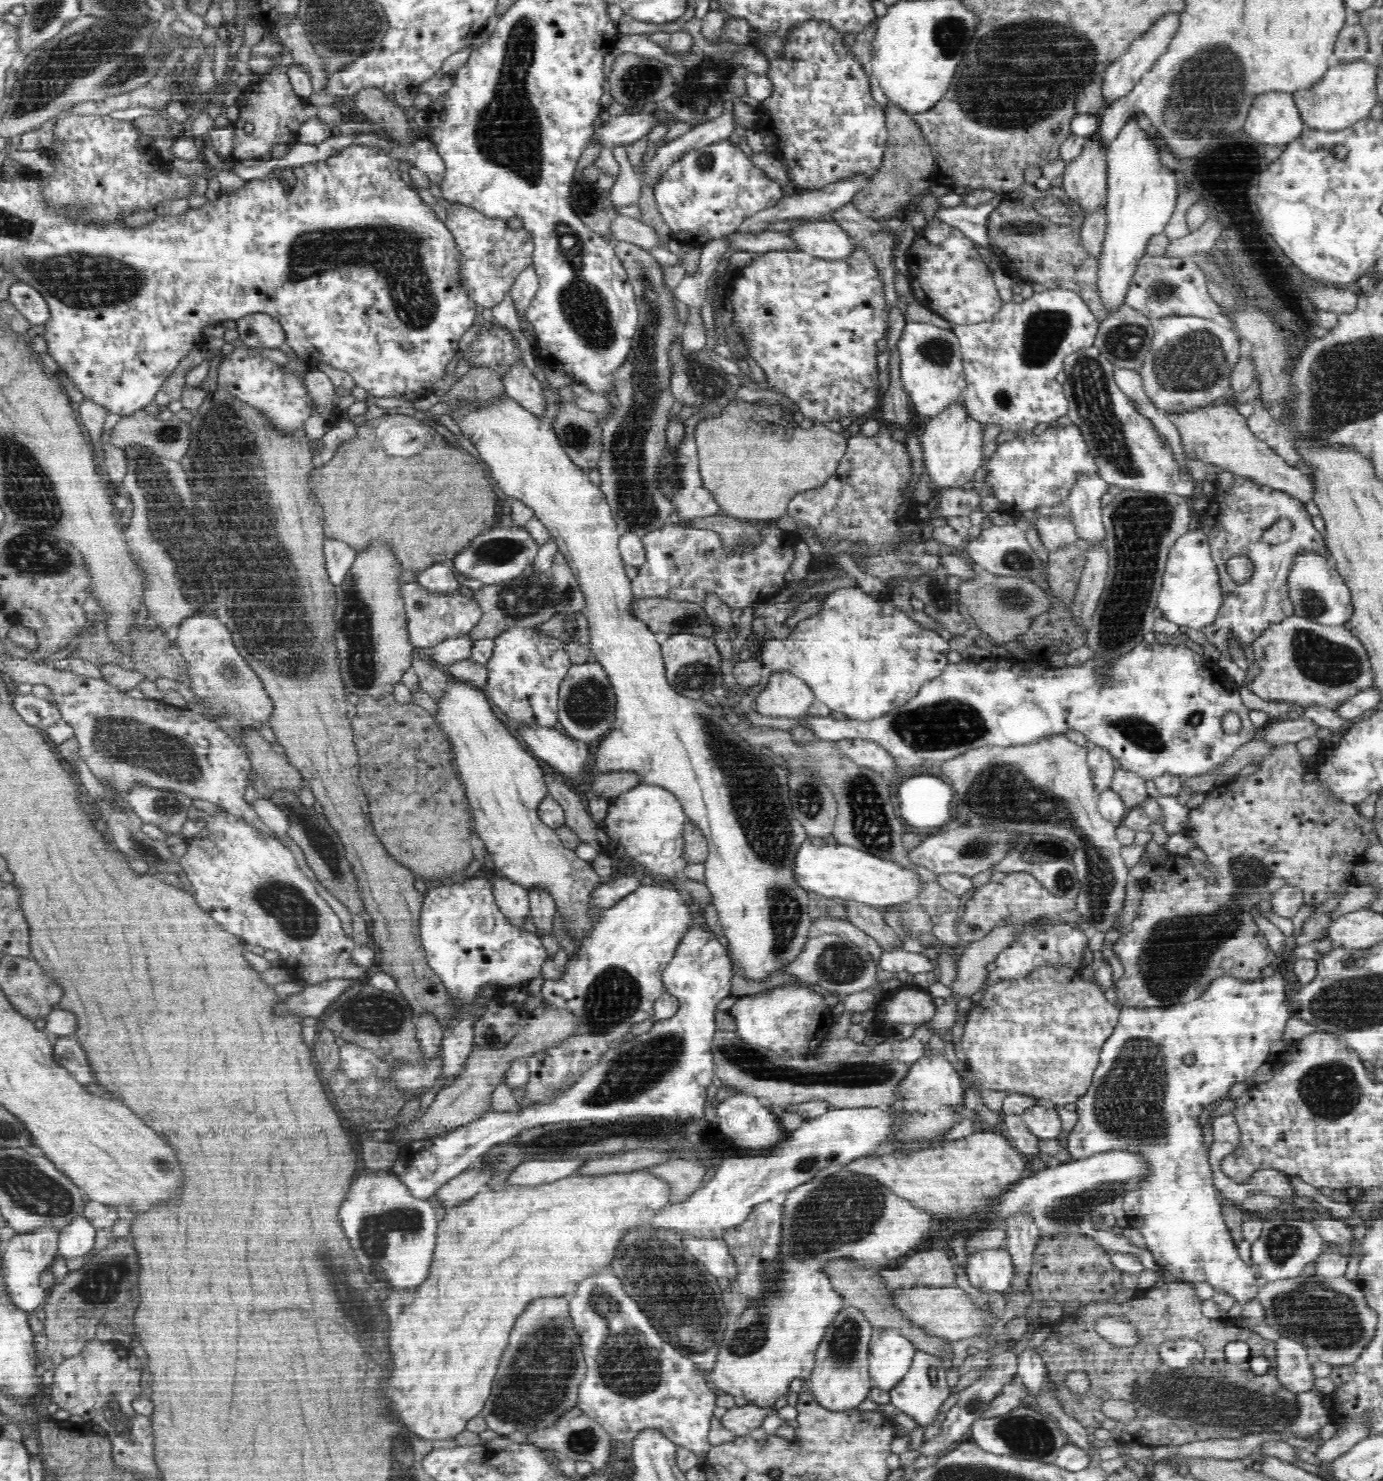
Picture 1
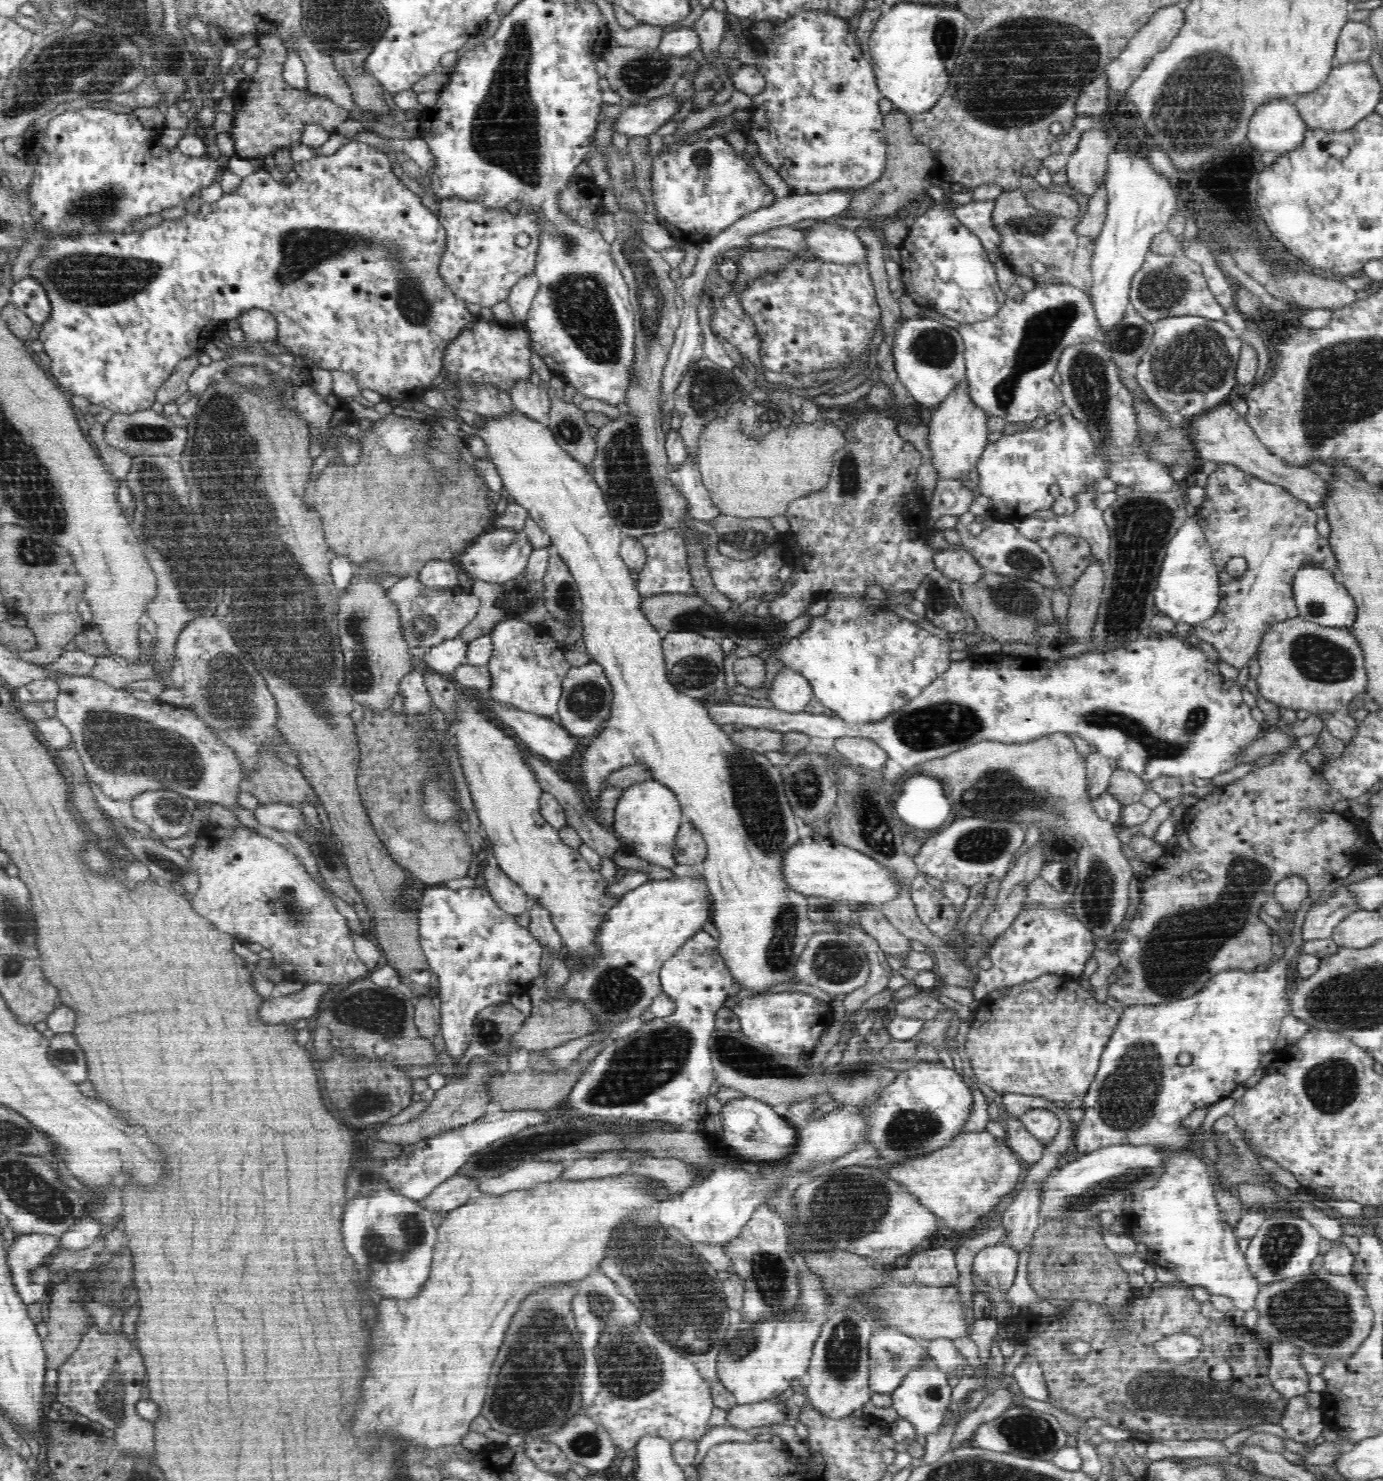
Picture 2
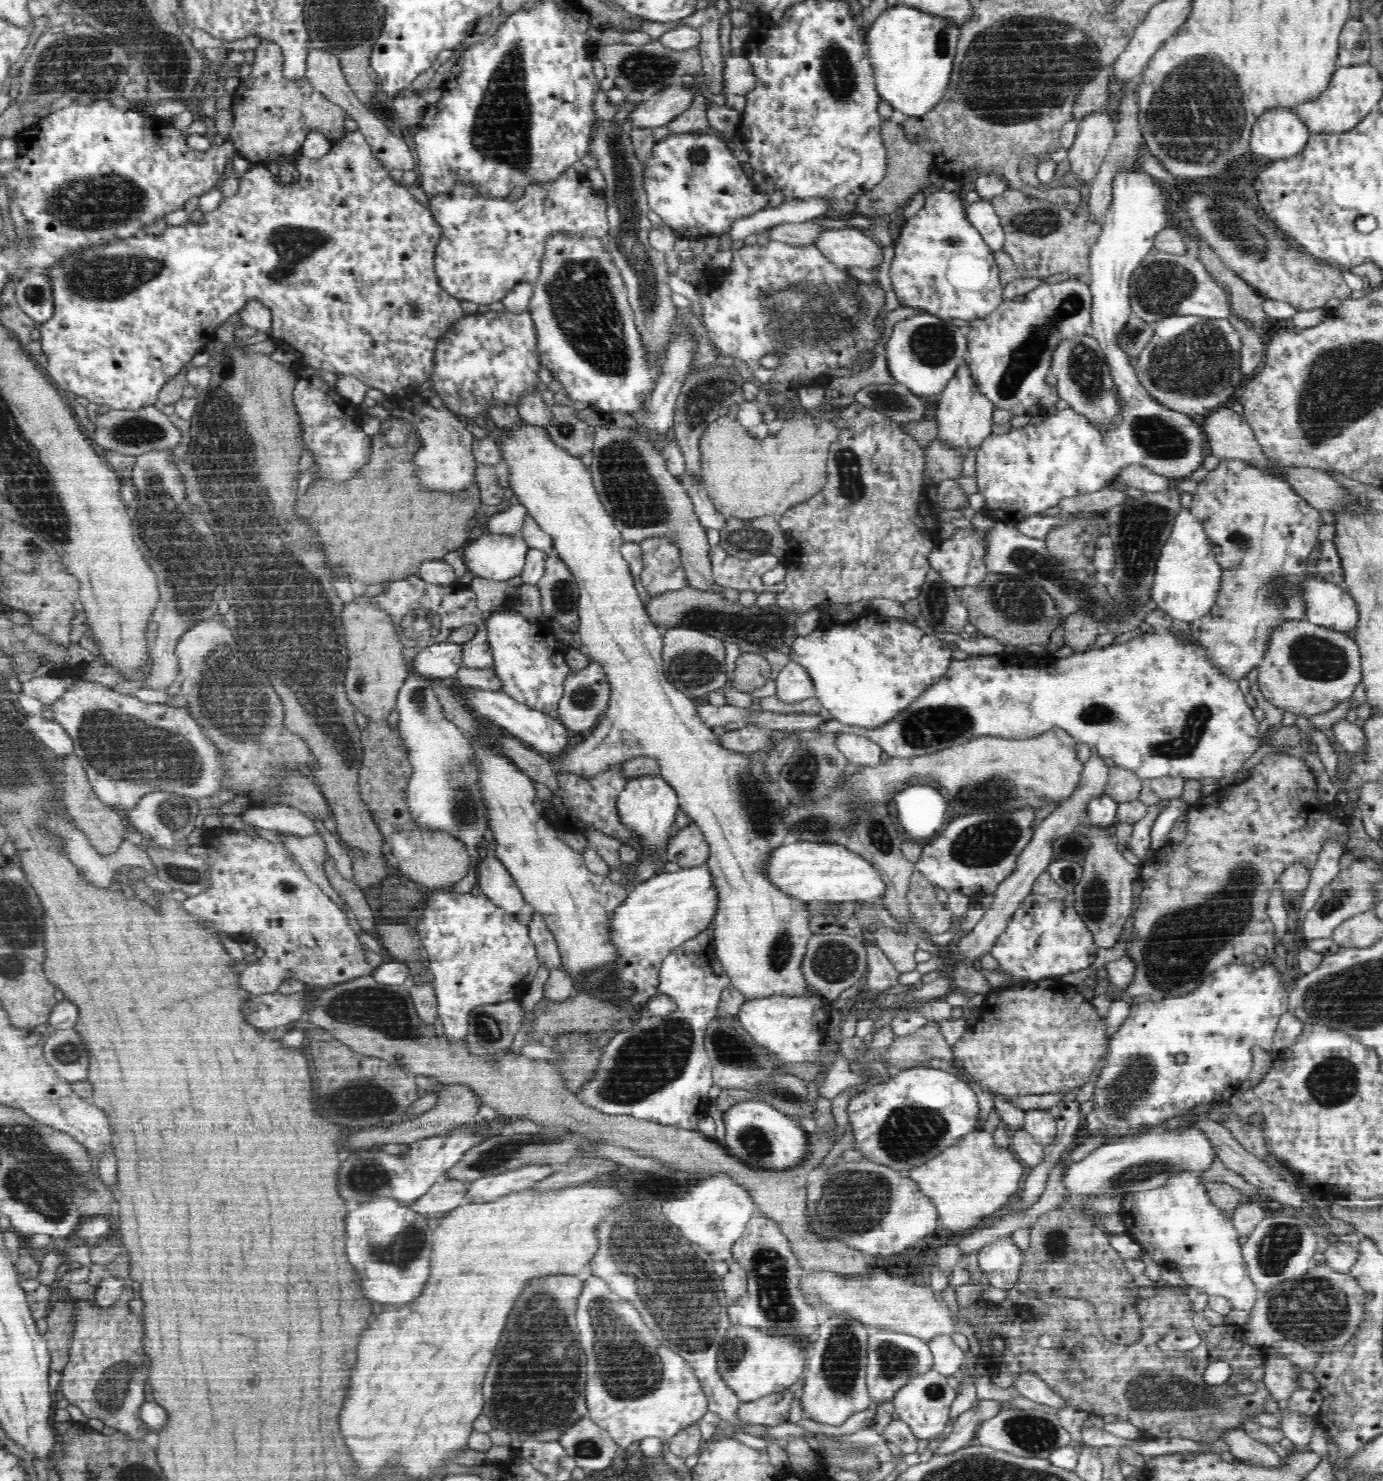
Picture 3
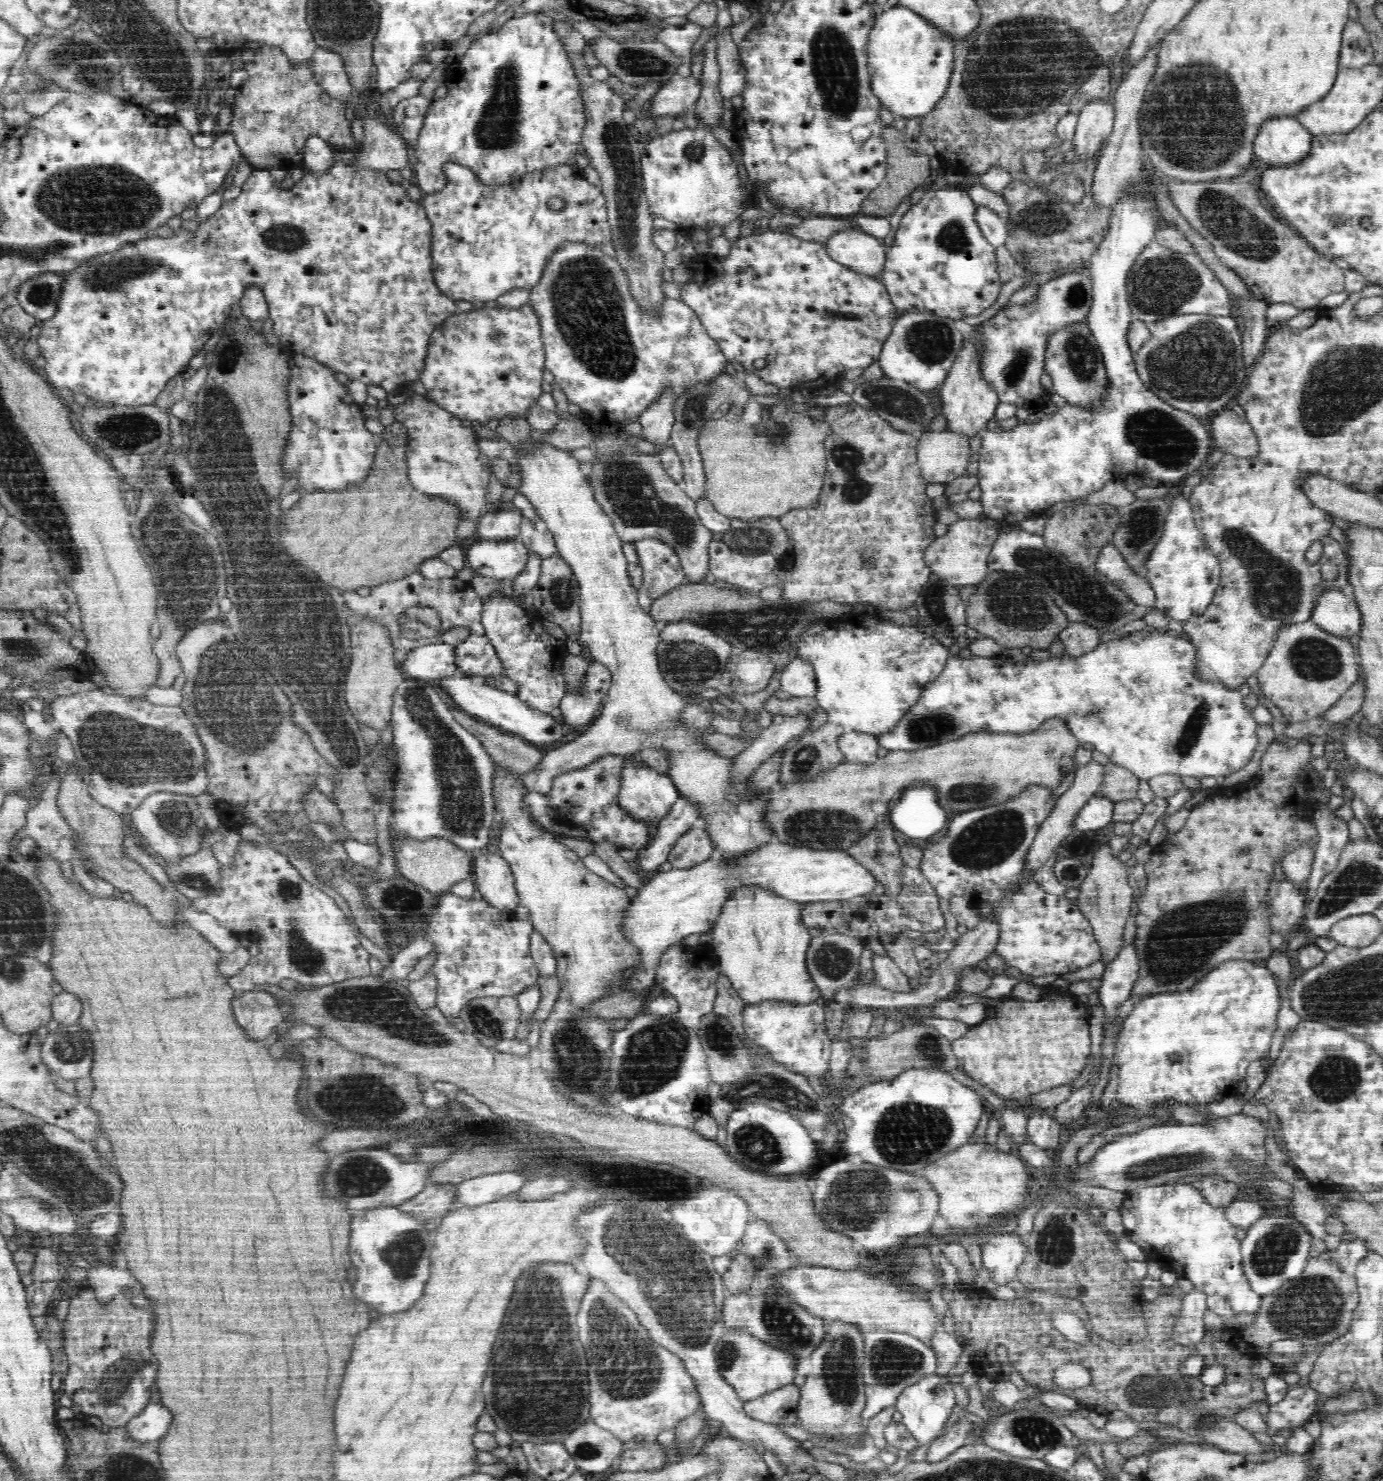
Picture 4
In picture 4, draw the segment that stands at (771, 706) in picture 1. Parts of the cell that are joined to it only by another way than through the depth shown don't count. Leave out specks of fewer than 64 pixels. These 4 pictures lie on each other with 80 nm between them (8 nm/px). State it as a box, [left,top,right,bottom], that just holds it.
[780,657,817,696]

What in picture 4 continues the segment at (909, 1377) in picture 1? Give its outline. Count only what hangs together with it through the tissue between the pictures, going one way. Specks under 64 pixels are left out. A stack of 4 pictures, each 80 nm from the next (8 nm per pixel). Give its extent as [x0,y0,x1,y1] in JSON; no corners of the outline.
[895,1373,954,1446]

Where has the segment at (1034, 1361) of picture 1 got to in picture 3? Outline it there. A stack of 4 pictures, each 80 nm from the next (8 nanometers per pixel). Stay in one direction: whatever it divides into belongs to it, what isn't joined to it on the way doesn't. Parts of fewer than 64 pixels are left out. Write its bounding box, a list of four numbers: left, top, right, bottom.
[1013,1368,1065,1408]

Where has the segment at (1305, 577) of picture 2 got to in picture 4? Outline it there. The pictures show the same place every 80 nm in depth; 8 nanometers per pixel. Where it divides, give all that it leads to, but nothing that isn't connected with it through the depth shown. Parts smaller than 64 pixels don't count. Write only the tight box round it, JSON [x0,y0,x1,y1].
[1309,590,1362,639]

